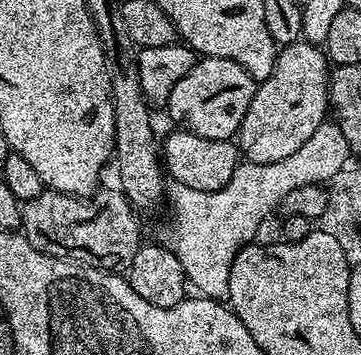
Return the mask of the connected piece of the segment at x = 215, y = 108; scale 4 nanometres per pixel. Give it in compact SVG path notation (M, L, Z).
M200 56L189 75L173 87L173 95L169 95L165 109L171 112L178 128L187 129L205 139L230 141L239 132L241 119L245 119L245 111L249 111L256 88L255 78L233 63L233 59Z

